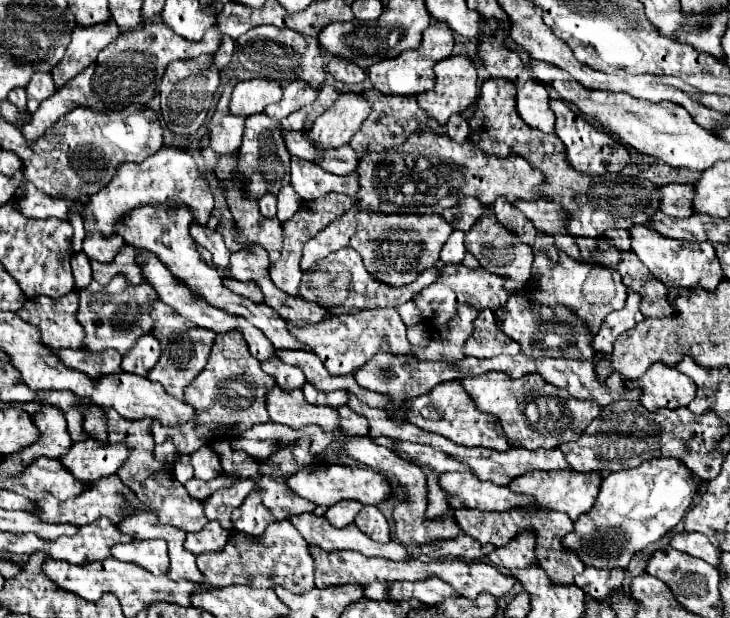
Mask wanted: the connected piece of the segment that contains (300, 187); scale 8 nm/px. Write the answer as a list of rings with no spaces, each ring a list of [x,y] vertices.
[[[292,156],[292,186],[302,200],[316,200],[330,192],[354,196],[358,192],[358,174],[336,176],[322,170],[316,162]]]

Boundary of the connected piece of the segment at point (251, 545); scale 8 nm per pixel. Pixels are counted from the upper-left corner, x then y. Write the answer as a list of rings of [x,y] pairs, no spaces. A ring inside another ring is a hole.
[[[284,520],[270,524],[262,536],[234,534],[224,550],[200,554],[198,570],[204,574],[204,588],[224,588],[230,584],[248,584],[252,588],[282,586],[294,594],[302,594],[314,588],[314,572],[310,572],[306,562],[312,562],[308,542]]]

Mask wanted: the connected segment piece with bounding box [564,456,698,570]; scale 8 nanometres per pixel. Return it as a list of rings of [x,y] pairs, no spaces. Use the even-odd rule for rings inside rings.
[[[660,456],[638,468],[612,472],[602,480],[594,508],[574,522],[576,530],[564,538],[564,546],[576,550],[588,566],[626,568],[636,552],[676,528],[696,494],[698,482],[678,458]]]

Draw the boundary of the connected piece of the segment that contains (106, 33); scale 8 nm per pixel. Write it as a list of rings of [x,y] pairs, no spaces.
[[[112,18],[108,22],[88,26],[88,28],[76,26],[72,32],[72,42],[66,48],[64,58],[52,70],[56,88],[62,88],[68,80],[78,76],[90,62],[96,60],[98,52],[104,50],[104,46],[116,40],[116,34],[120,32],[122,30],[116,28],[116,22],[112,22]]]

